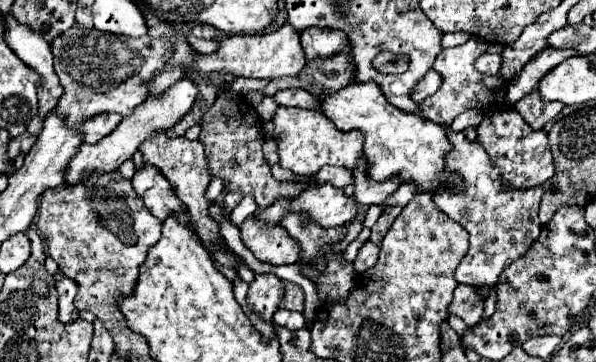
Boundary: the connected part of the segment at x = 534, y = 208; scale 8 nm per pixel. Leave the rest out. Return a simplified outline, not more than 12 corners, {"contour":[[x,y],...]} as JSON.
{"contour":[[464,133],[436,187],[442,213],[470,233],[458,283],[492,287],[540,235],[542,187],[502,191]]}

